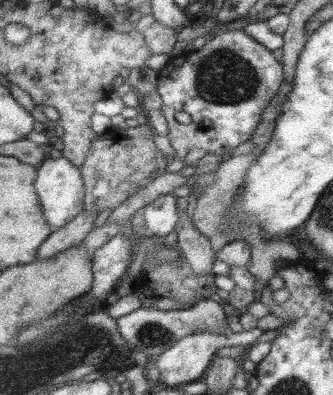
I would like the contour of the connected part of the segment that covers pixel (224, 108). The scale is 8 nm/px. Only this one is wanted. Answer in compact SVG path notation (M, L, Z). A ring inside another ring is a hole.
M241 30L219 32L197 50L171 55L158 73L156 92L161 98L160 110L169 129L166 137L174 151L170 161L184 158L193 149L202 149L211 155L223 155L221 152L224 149L233 149L251 140L264 108L284 81L280 61L264 45L247 37ZM177 112L187 113L191 122L188 125L178 123L174 119Z

